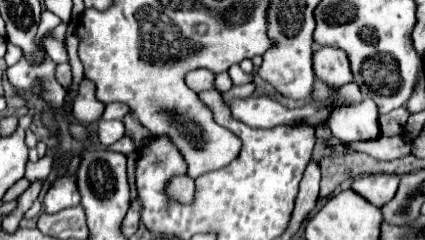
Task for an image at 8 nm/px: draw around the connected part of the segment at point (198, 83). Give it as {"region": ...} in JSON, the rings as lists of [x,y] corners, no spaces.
{"region":[[[206,68],[200,70],[192,70],[186,76],[186,84],[188,88],[192,88],[194,92],[202,92],[202,90],[212,90],[214,88],[214,74]]]}

